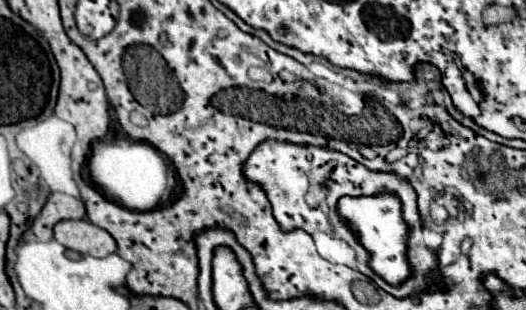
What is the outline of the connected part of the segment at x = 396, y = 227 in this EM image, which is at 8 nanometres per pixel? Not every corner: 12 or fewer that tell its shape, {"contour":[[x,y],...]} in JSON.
{"contour":[[392,194],[338,202],[390,284],[410,276],[408,228]]}

